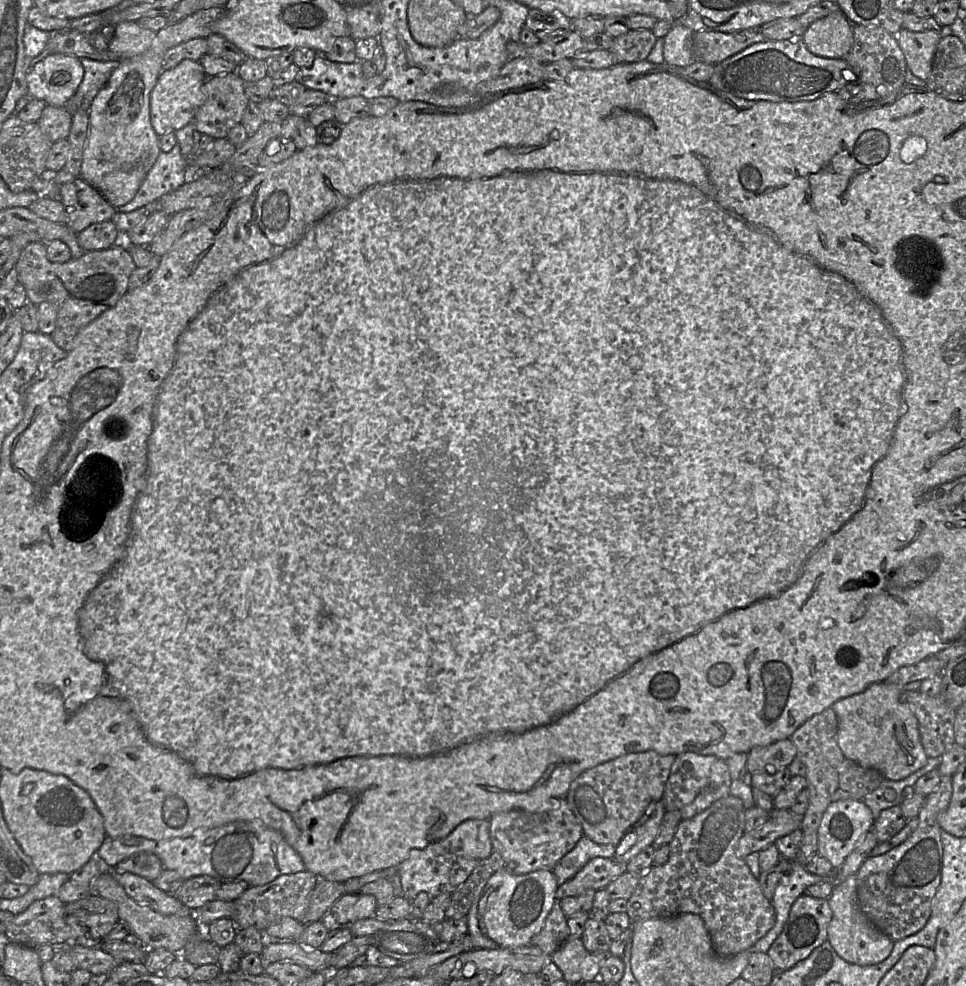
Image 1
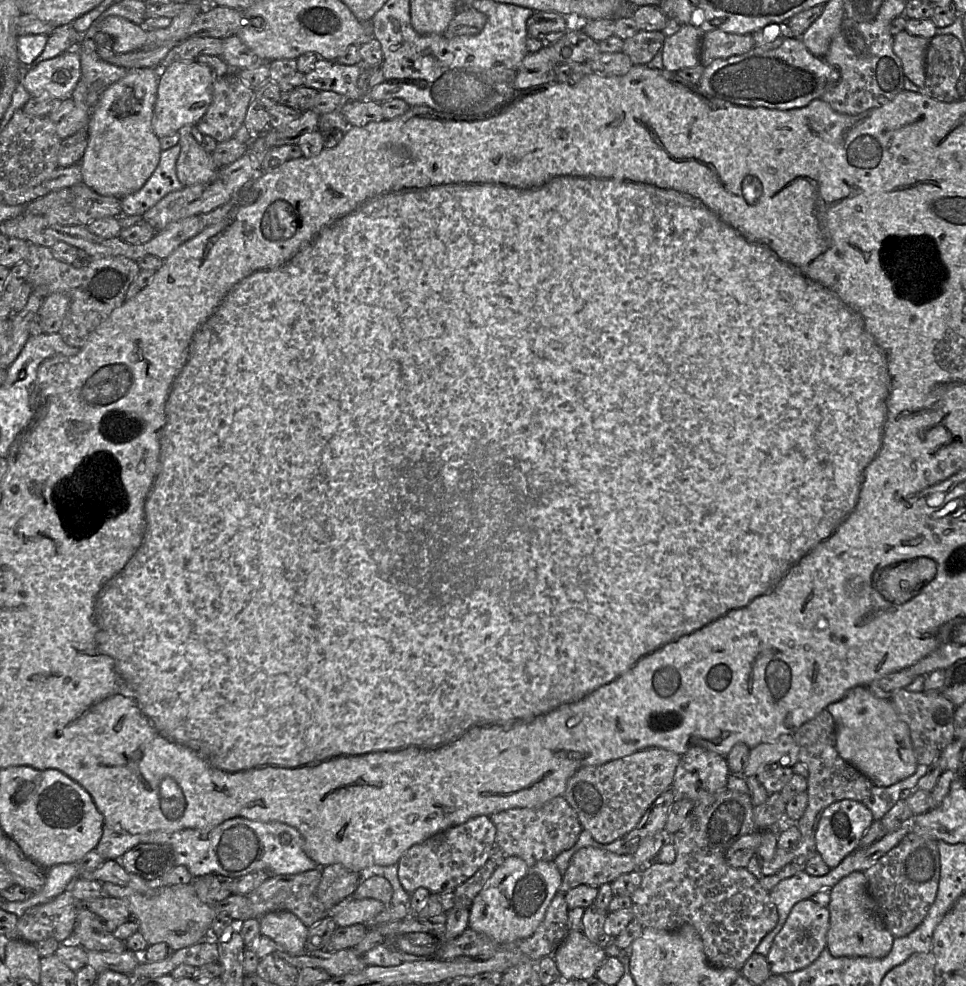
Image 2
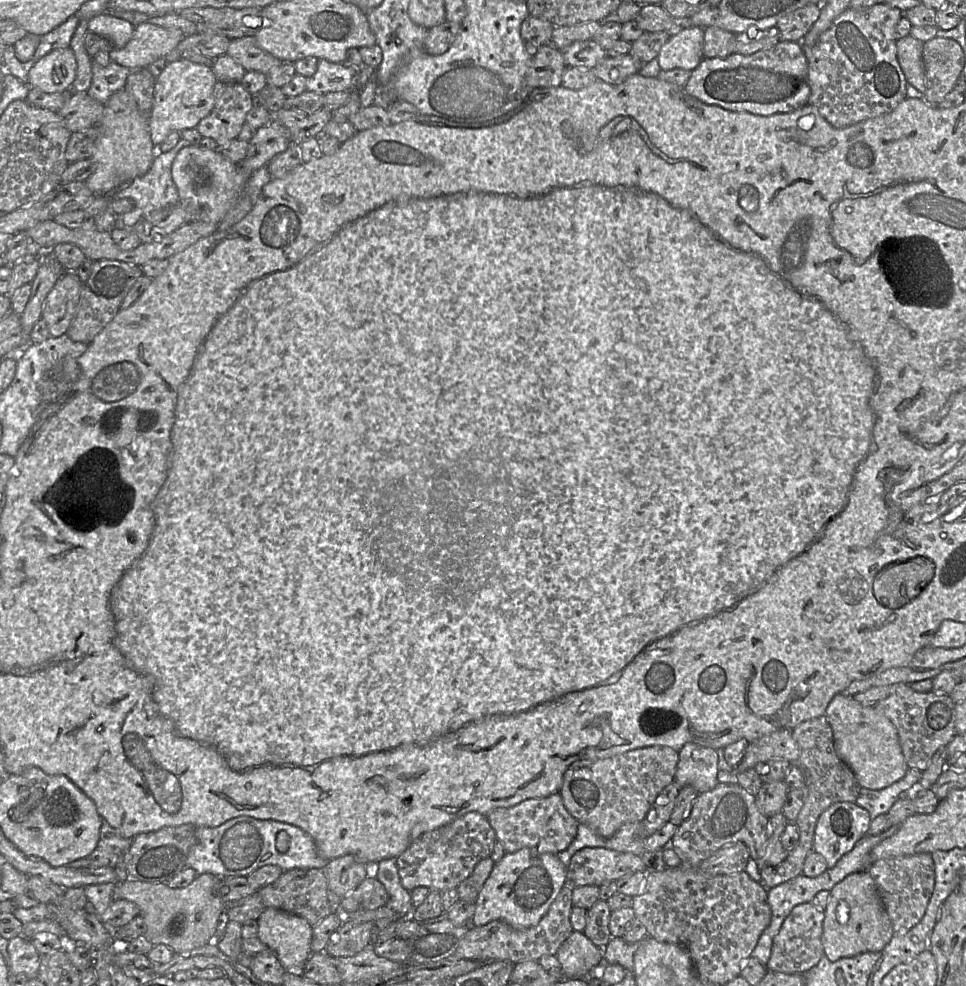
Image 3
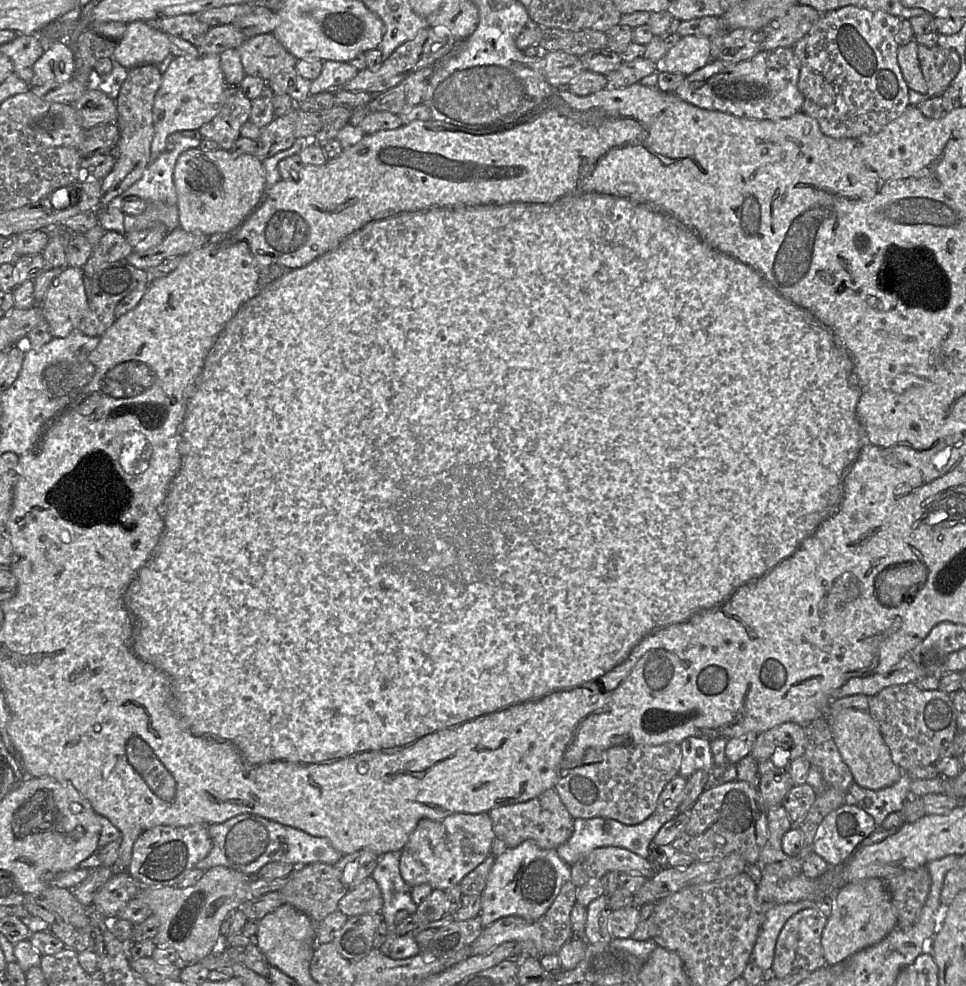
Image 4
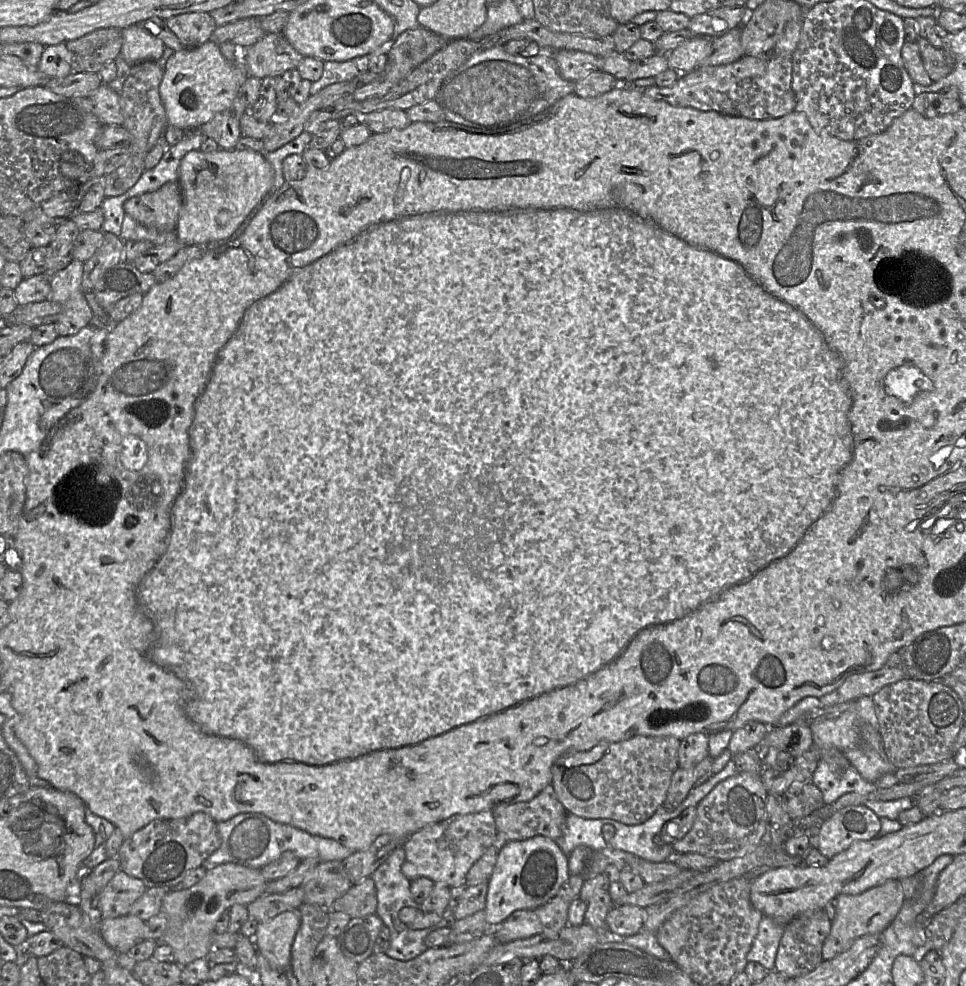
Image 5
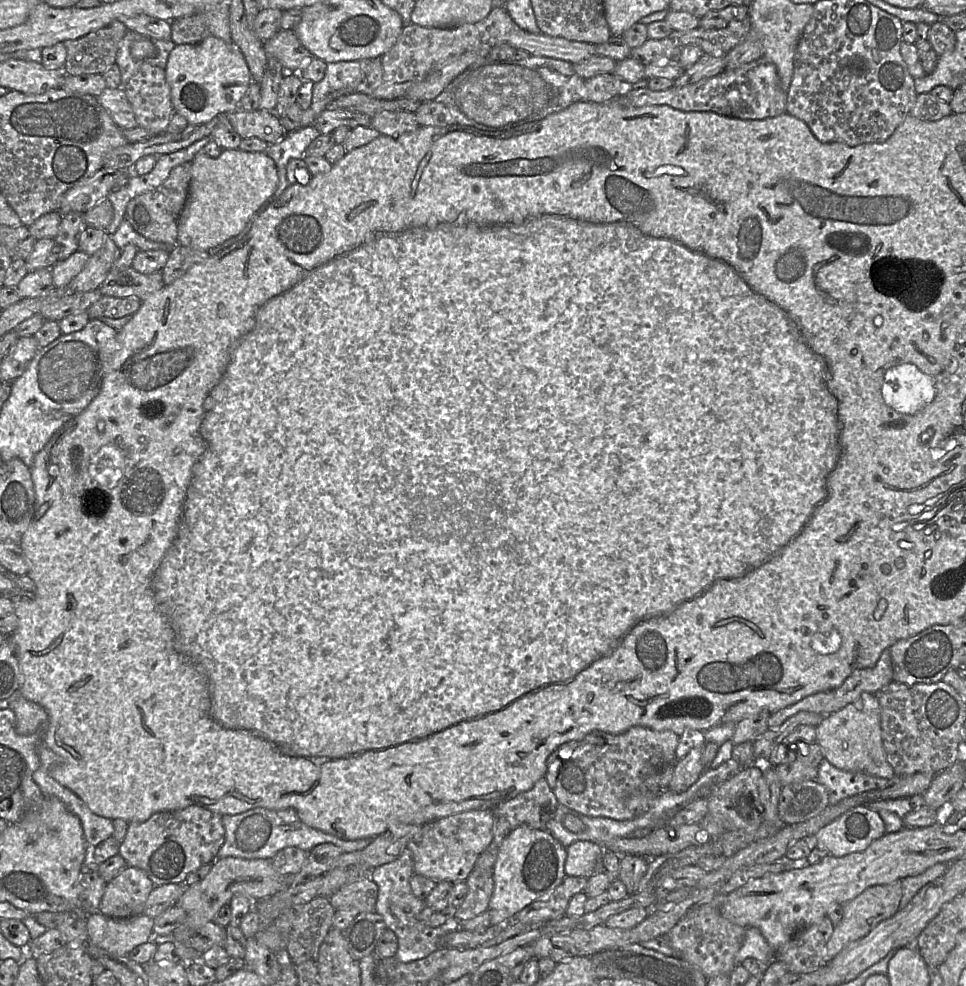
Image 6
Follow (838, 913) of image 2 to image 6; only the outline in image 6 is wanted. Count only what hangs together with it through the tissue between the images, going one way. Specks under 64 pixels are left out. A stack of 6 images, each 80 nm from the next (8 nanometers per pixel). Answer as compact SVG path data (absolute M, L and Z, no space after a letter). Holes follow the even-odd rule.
M896 880L869 887L854 899L842 904L842 919L834 926L834 931L824 947L821 966L829 963L846 945L863 938L880 922L894 916L899 910L901 897L901 880Z

